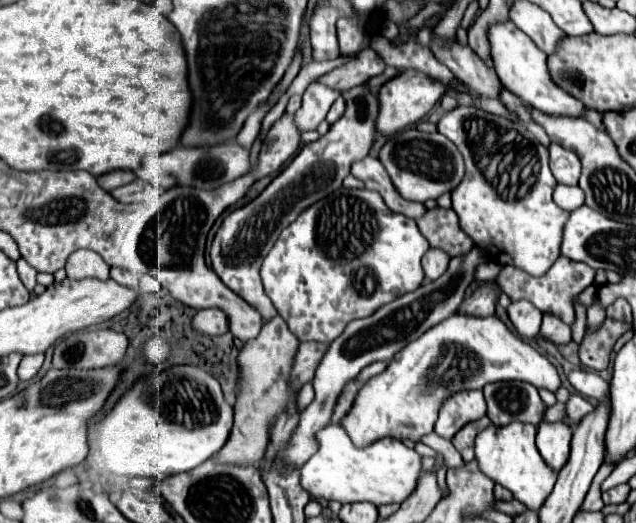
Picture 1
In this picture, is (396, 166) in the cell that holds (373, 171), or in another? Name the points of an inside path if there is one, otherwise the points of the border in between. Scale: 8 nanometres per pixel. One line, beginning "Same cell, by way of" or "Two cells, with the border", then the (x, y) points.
Two cells, with the border (378, 158), (391, 176), (393, 185), (401, 194), (401, 197), (409, 201), (424, 203)

